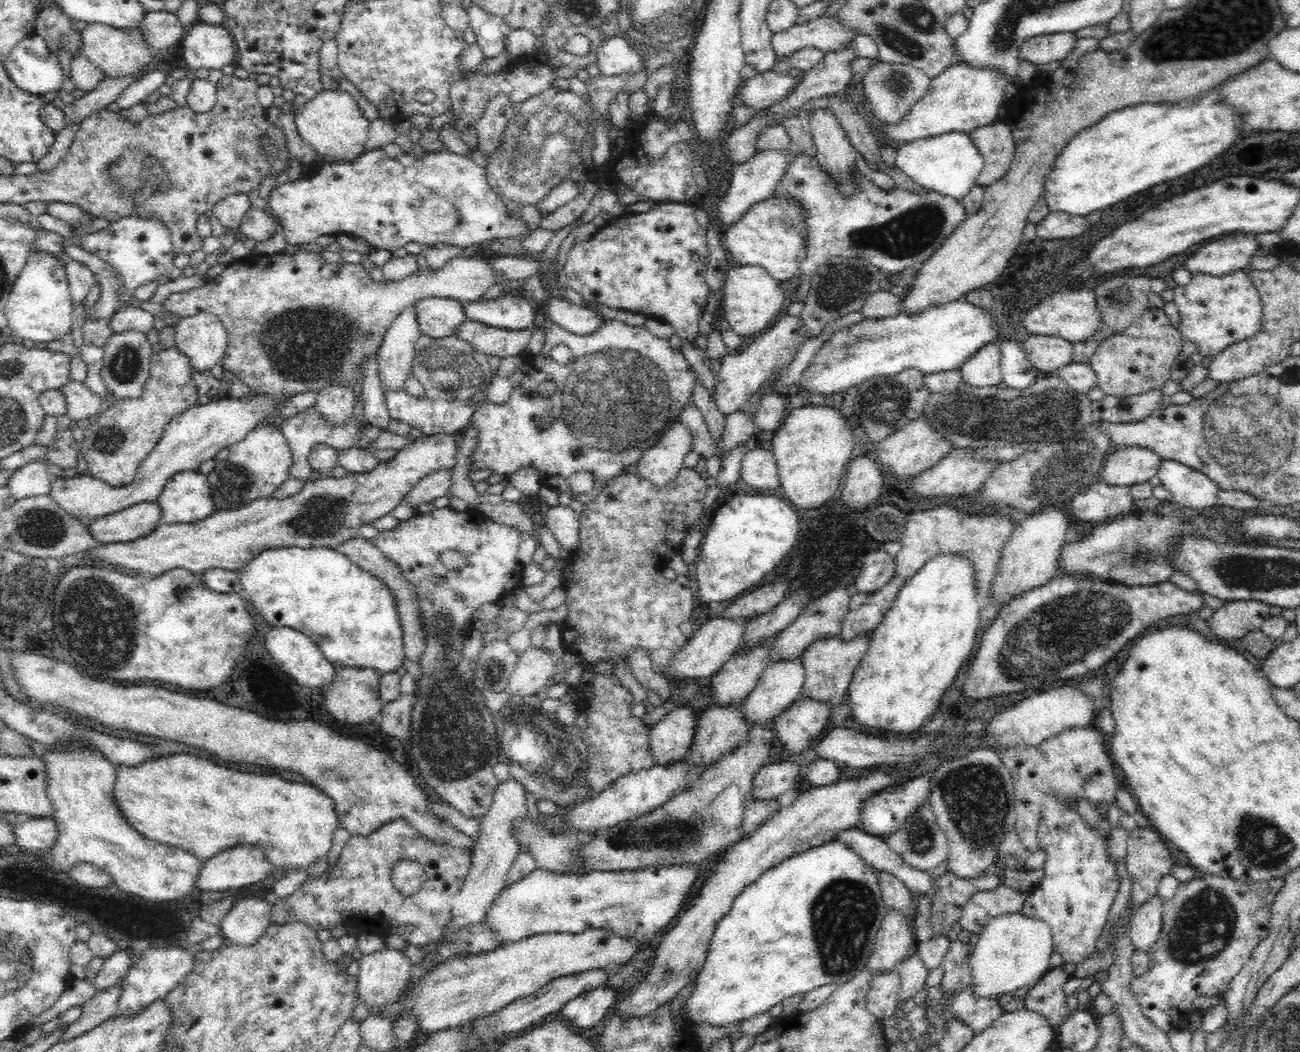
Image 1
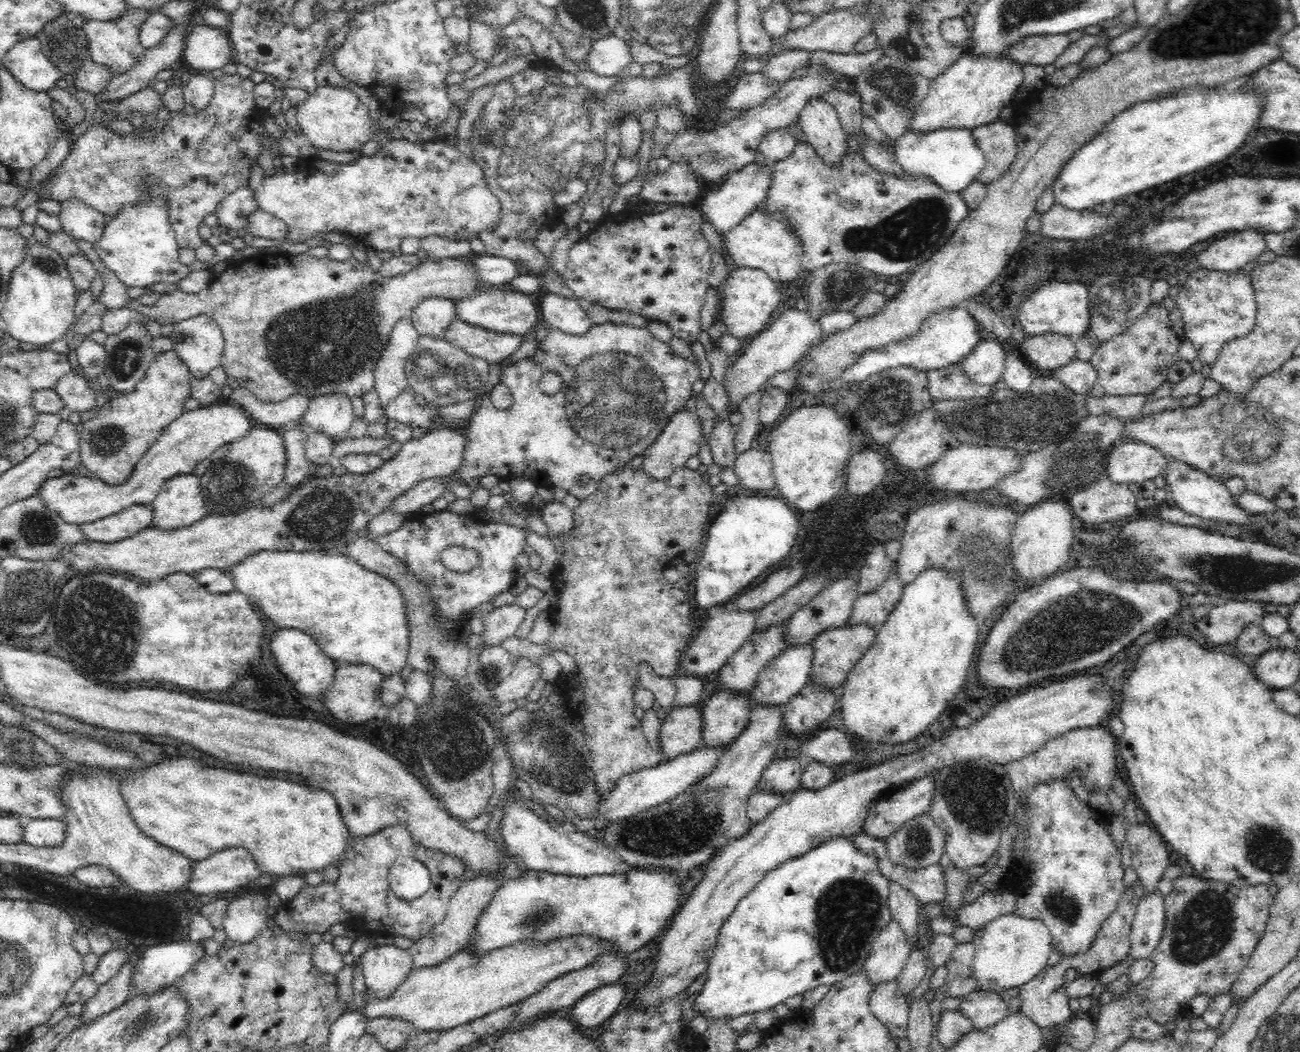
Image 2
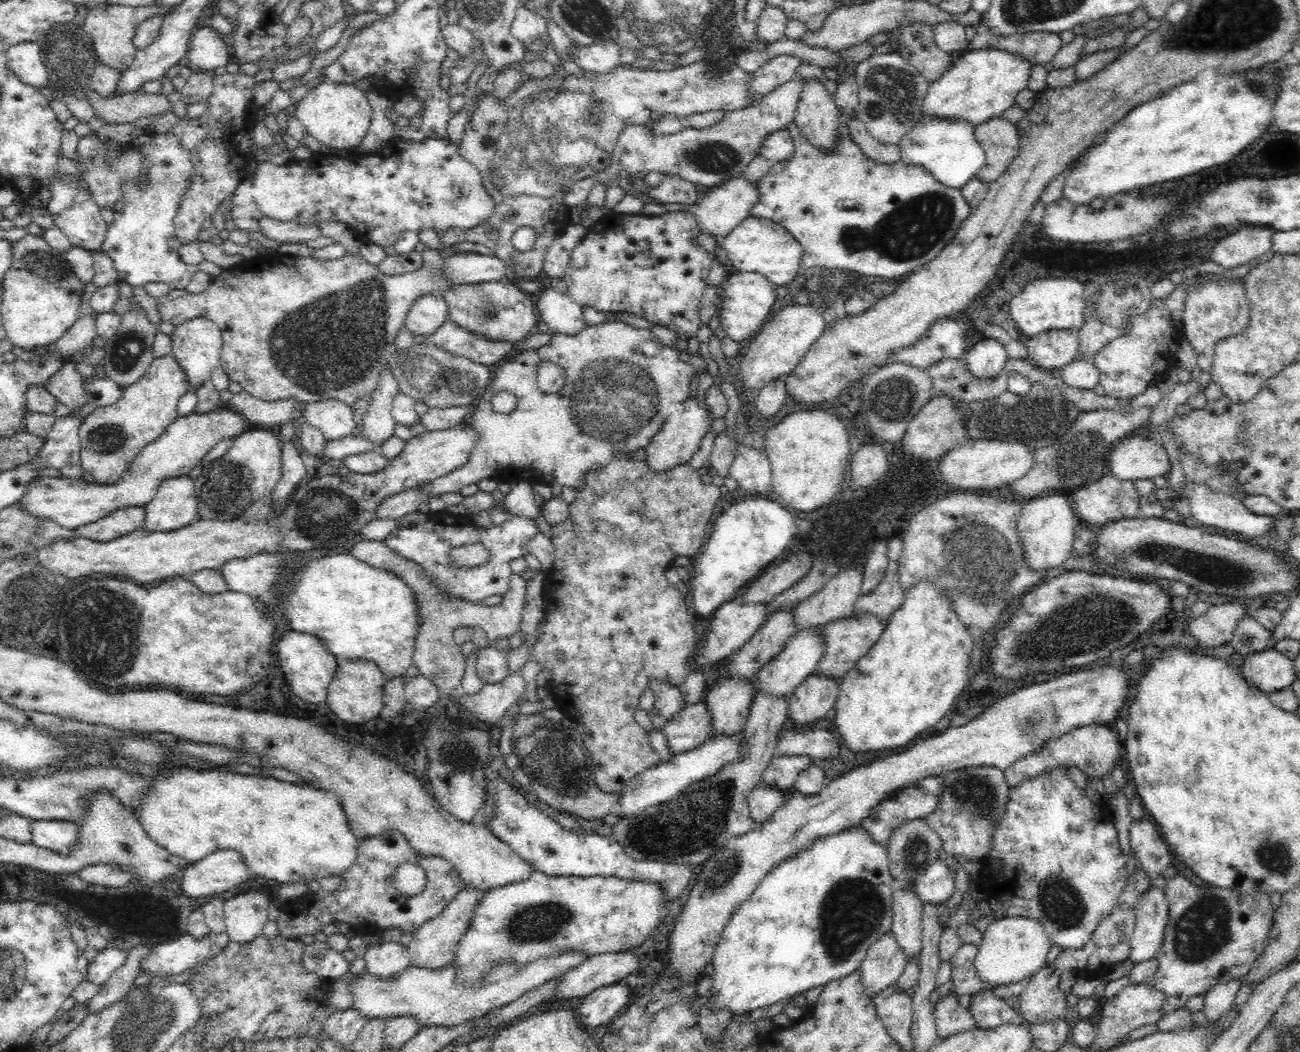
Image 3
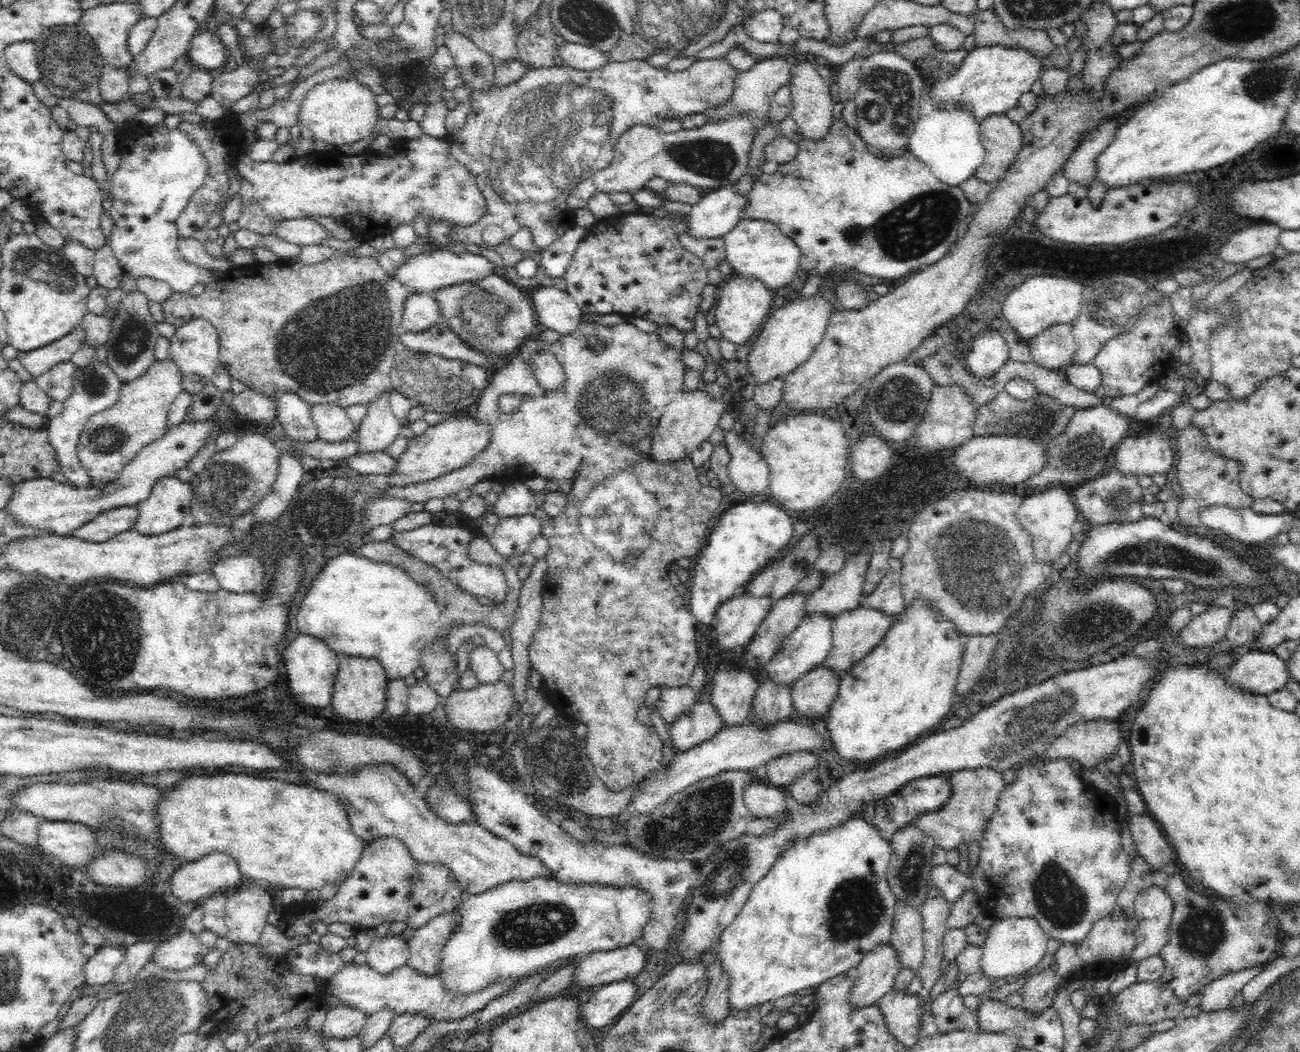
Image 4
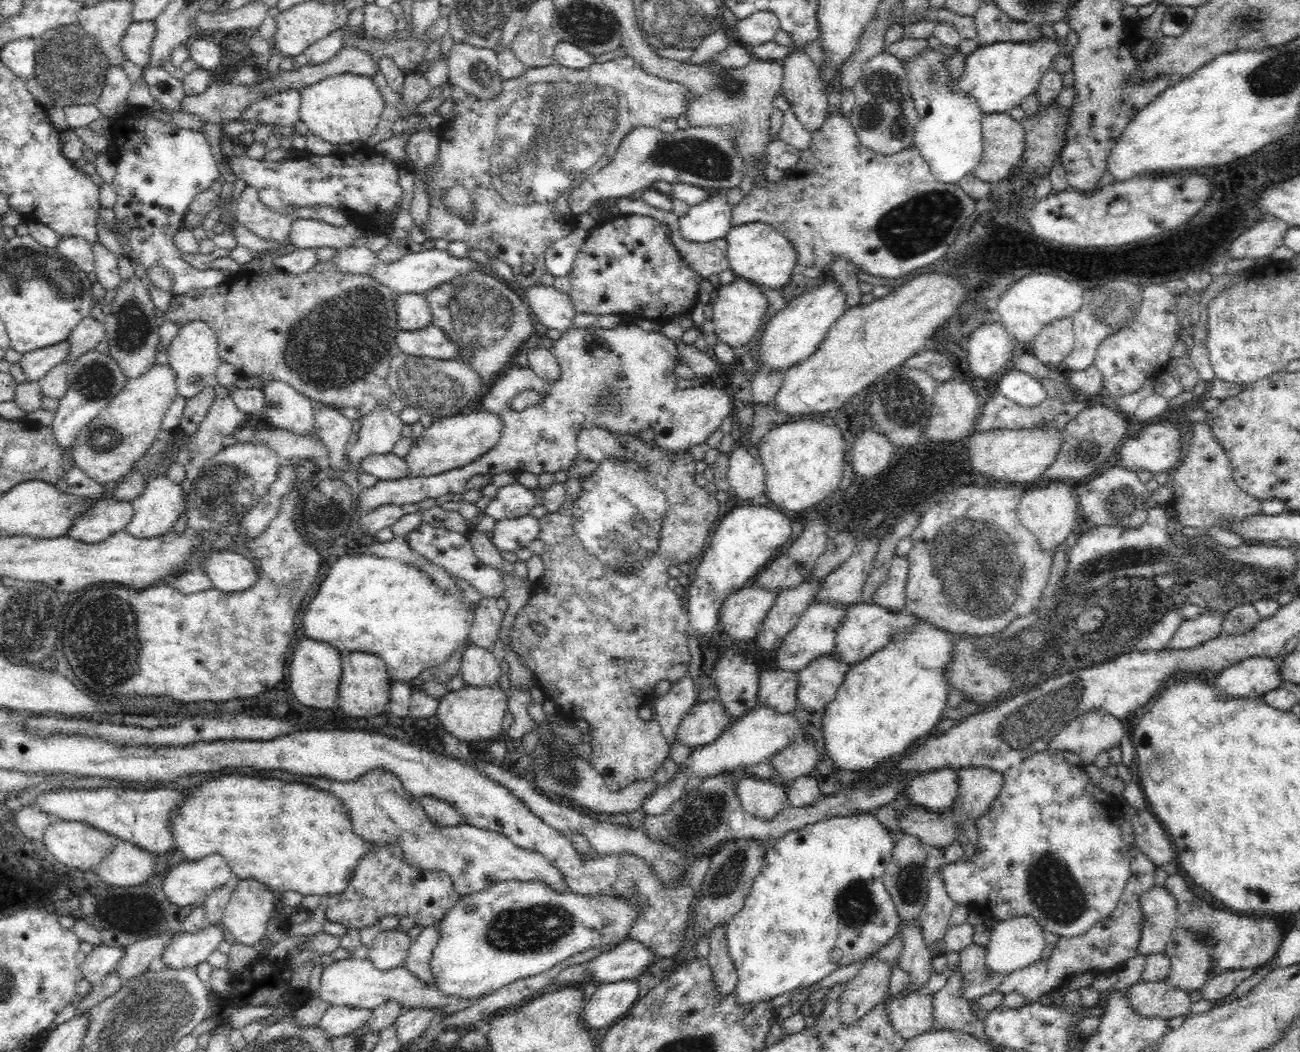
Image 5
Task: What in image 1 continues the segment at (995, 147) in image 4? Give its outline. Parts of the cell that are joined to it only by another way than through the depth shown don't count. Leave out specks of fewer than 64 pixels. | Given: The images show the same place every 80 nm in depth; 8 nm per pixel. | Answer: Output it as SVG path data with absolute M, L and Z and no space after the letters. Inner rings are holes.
M995 121L993 124L980 126L969 134L969 137L976 145L976 149L983 156L985 168L976 178L976 183L984 188L991 186L998 180L1002 179L1008 172L1015 154L1015 143L1010 127L1000 121Z

